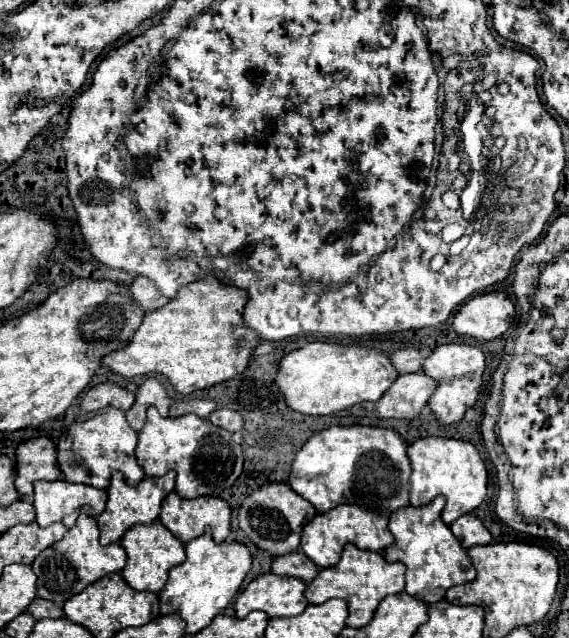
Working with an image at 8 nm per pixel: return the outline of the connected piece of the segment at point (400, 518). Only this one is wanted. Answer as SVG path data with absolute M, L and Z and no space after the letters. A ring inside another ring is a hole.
M436 496L426 506L406 506L398 512L390 514L390 532L394 534L394 544L390 544L382 556L388 562L404 562L406 564L406 592L424 600L424 602L440 602L444 600L444 594L448 588L456 584L466 584L474 580L476 568L472 560L468 558L466 550L458 542L458 538L452 534L450 526L444 524L440 518L440 512L444 508L444 496ZM424 588L428 594L424 594Z

